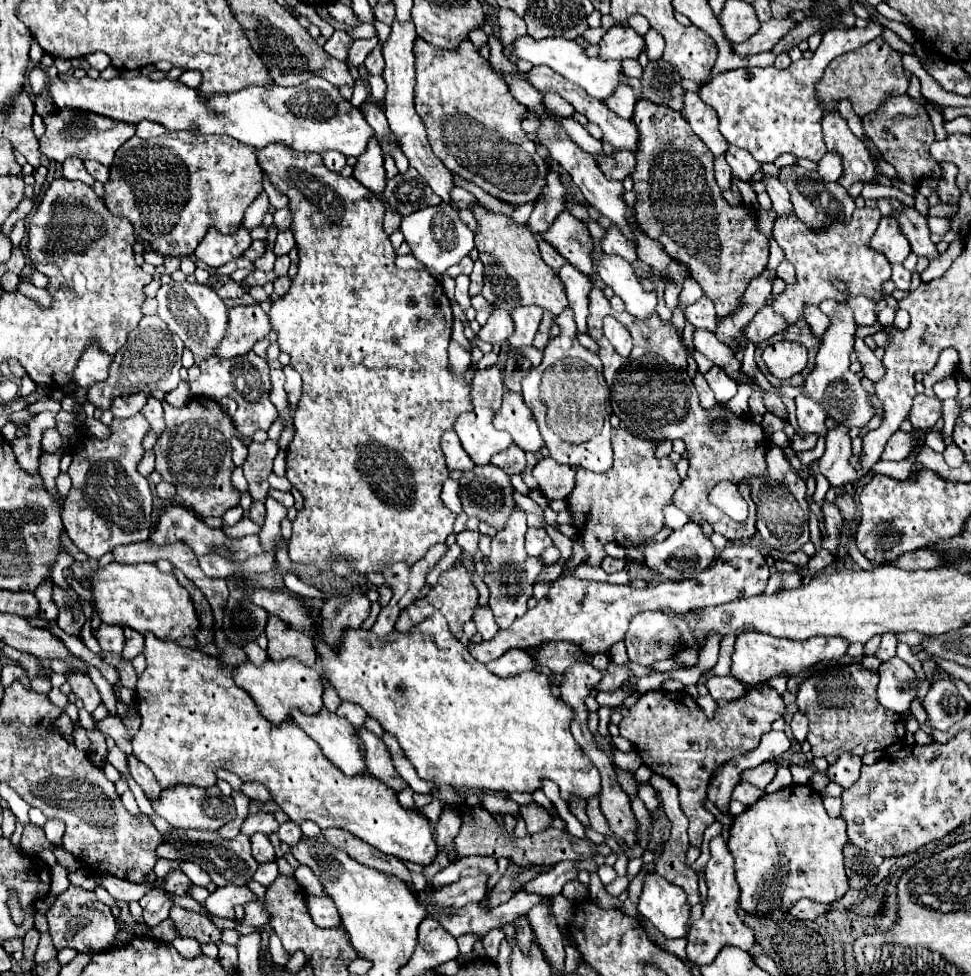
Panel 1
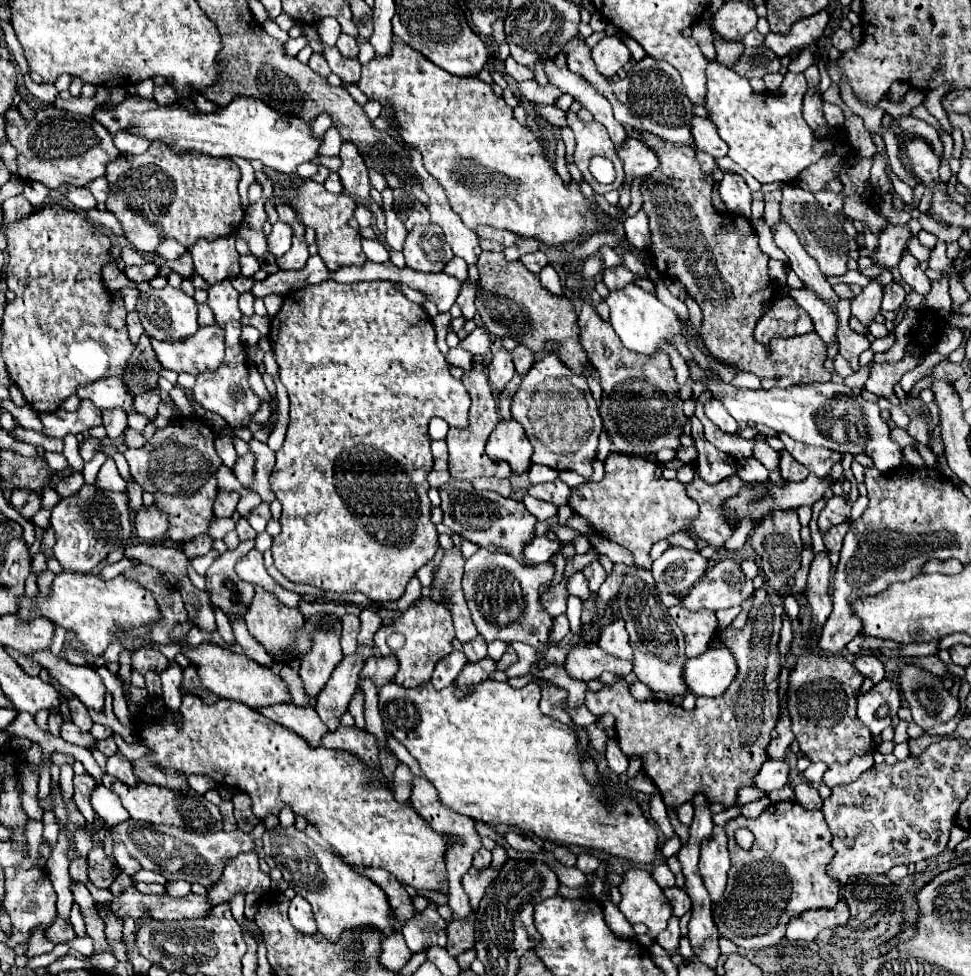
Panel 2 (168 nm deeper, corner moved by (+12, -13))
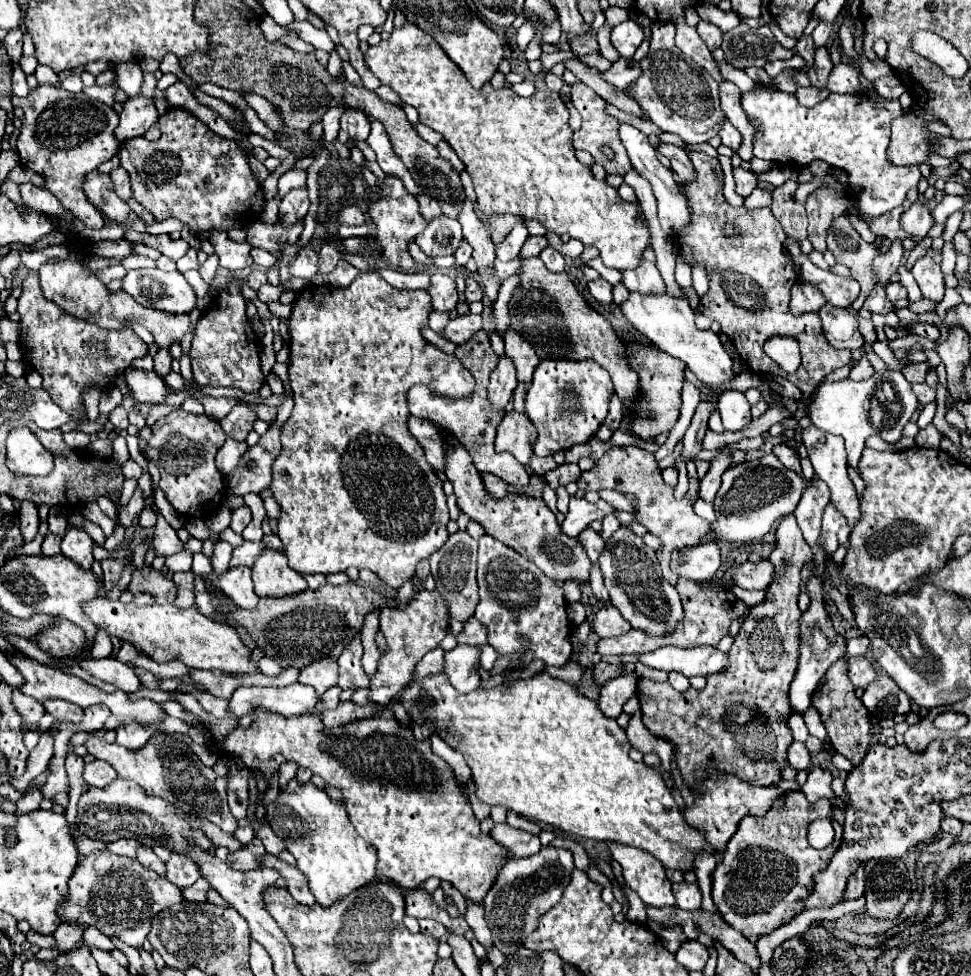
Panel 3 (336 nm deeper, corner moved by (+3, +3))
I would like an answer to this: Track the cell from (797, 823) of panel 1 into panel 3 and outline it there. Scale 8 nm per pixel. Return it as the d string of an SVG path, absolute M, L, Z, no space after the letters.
M801 790L787 792L779 796L773 804L773 808L767 812L767 816L745 816L735 832L735 836L727 844L727 852L721 856L717 862L717 868L713 872L713 902L723 916L727 924L737 928L743 936L765 936L783 924L791 922L803 908L805 908L805 896L813 890L813 874L823 870L835 850L841 844L841 834L843 828L839 822L833 820L833 830L835 830L835 840L829 844L825 850L815 850L807 838L805 838L805 828L809 822L821 818L821 802L811 804Z

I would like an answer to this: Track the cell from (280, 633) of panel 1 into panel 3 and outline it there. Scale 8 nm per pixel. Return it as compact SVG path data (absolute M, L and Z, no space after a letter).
M265 548L263 554L255 560L253 564L253 584L255 584L255 594L259 598L265 596L293 596L295 592L305 592L307 582L299 576L299 572L293 572L285 560L285 554L275 552L271 548Z

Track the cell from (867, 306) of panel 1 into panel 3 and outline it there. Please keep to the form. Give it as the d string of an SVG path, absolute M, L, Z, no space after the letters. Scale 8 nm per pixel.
M895 240L885 254L879 254L873 260L873 272L877 276L877 284L881 284L881 286L889 284L889 278L897 272L899 264L901 264L901 256L903 256L901 240Z

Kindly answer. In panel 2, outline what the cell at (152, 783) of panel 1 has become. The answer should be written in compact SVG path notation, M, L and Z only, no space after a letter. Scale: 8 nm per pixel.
M114 754L114 756L108 758L106 772L112 774L112 776L116 776L118 780L124 780L124 784L136 784L136 776L132 772L132 762L126 760L120 754Z

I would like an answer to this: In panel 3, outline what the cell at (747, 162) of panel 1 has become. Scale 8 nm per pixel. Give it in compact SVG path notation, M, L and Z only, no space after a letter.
M733 168L733 176L735 176L735 182L737 182L737 194L741 196L749 196L755 188L757 188L757 176L751 172L751 170L745 170L745 168Z

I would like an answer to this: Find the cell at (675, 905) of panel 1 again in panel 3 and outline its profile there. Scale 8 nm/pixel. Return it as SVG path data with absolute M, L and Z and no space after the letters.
M609 842L613 858L623 868L625 884L639 894L639 898L647 906L673 906L675 896L671 890L671 882L665 876L665 868L649 856L649 852L641 852L633 846L623 846L617 842Z

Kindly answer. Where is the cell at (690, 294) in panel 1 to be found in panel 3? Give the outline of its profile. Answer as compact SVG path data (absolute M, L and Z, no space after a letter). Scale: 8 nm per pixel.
M677 262L675 280L679 286L691 286L691 266L685 262Z

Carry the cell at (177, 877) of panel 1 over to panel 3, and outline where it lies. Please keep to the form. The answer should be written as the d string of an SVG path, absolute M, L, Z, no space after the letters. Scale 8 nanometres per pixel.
M141 846L141 848L139 848L139 852L137 852L137 860L139 860L145 868L149 868L149 870L157 872L159 876L165 876L165 864L163 864L155 854L153 854L153 850L151 850L151 848Z

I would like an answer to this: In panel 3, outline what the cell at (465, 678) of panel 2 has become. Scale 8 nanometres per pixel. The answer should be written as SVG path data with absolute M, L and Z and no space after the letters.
M457 646L445 654L445 674L457 692L473 692L481 686L481 650L477 646Z

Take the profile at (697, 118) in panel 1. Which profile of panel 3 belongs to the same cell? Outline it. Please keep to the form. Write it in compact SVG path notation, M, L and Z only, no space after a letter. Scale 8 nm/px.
M727 118L723 120L723 126L719 130L719 136L721 136L723 144L729 146L731 150L737 150L741 146L741 134L739 134L739 130Z

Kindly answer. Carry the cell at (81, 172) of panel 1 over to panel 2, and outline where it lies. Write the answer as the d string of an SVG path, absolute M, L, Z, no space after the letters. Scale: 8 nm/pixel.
M70 186L70 188L68 188L68 200L70 200L76 208L82 208L82 206L96 206L96 200L94 200L94 196L90 194L88 188Z

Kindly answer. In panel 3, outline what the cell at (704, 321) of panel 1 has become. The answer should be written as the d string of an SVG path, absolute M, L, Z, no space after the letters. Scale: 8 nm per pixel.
M693 266L693 288L695 288L695 292L699 294L699 296L705 296L705 292L707 292L707 288L709 288L709 278L707 278L707 272L705 272L705 268L701 268L701 266Z

